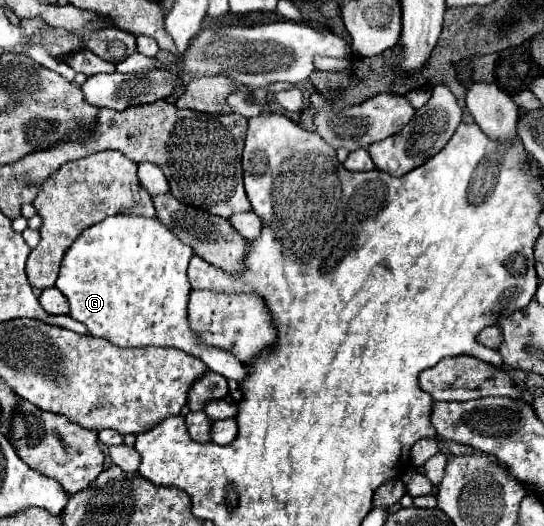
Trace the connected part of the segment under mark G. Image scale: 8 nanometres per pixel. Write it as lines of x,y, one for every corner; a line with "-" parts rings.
113,215
93,227
87,227
69,247
63,257
55,287
69,299
69,315
81,321
91,335
107,339
117,347
177,347
203,359
203,363
209,365
211,371
243,383
249,377
249,369
241,361
233,359
233,355
229,355
227,351
217,351
211,347
209,351
201,351
201,347
193,343
193,331
189,331
189,321
185,319
191,293
191,285
187,279
187,267
191,257
193,251
155,217
147,219
137,215

